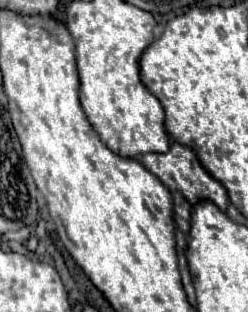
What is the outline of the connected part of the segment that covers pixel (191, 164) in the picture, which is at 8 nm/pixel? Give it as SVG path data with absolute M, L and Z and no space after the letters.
M172 144L170 150L166 154L144 154L140 158L140 162L144 164L144 168L148 168L154 176L160 178L160 182L170 190L172 198L174 198L174 220L178 224L178 228L188 234L190 232L190 214L192 214L192 208L198 204L198 202L212 202L216 204L222 212L226 212L228 208L228 194L224 190L224 186L214 180L204 168L202 164L198 162L196 154L186 148L186 146L180 146L180 144Z

